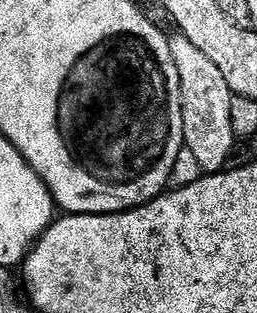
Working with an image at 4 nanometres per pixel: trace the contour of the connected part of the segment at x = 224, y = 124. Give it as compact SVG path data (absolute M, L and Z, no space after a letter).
M172 34L168 36L168 45L174 66L178 66L184 147L198 158L198 166L202 166L205 174L225 171L230 164L232 147L238 144L234 126L230 126L230 98L233 96L230 86L226 86L222 70L218 70L218 66L214 66L214 62L210 62L190 38Z

